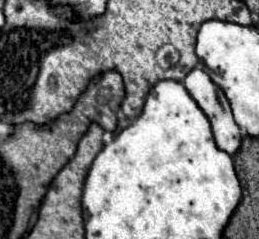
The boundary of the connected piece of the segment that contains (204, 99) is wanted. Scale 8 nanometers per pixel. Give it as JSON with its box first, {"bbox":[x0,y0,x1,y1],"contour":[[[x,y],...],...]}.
{"bbox":[182,67,242,155],"contour":[[[194,67],[184,77],[182,83],[184,83],[186,91],[192,95],[192,99],[198,103],[198,107],[210,119],[216,145],[222,151],[234,155],[240,147],[242,133],[234,121],[230,101],[220,93],[216,83],[210,79],[210,75],[206,75],[206,71],[202,67]]]}

